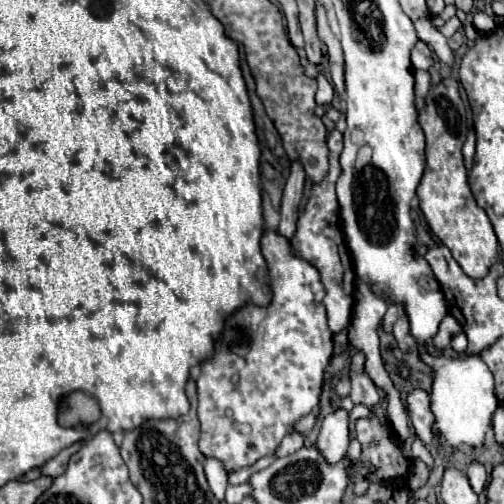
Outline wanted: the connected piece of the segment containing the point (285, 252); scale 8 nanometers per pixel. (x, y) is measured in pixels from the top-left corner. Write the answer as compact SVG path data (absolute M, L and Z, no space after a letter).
M277 232L263 234L261 250L268 267L271 304L267 308L247 304L229 316L221 338L215 342L213 358L201 364L201 374L197 378L197 414L201 422L199 450L207 458L217 458L227 474L249 468L263 456L273 456L281 440L295 432L295 422L319 406L323 368L333 354L333 334L327 326L325 306L321 304L325 292L317 268L295 258L289 240Z

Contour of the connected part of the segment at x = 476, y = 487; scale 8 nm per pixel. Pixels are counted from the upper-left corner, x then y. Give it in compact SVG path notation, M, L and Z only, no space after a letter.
M475 462L475 464L469 466L467 478L469 478L471 488L473 488L475 494L481 494L485 490L485 486L487 486L487 474L485 474L485 468L479 462Z

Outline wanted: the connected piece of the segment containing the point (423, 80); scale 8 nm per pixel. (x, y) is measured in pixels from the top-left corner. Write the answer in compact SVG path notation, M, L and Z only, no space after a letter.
M415 70L415 104L419 110L425 108L425 98L431 88L431 76L425 70Z

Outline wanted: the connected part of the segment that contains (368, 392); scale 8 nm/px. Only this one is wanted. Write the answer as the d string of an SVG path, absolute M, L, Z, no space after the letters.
M355 352L351 358L351 400L353 404L365 404L367 408L373 408L379 404L379 392L375 384L371 384L369 376L363 370L363 352Z

